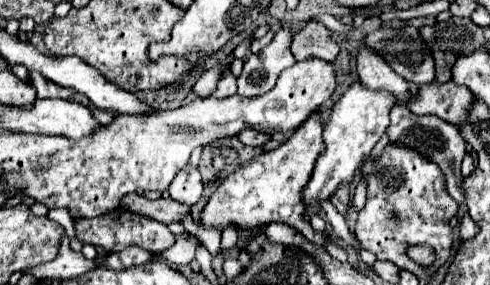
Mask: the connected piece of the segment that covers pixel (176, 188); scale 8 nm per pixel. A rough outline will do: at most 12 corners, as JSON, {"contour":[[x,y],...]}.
{"contour":[[186,164],[170,182],[172,200],[186,206],[202,196],[198,168]]}

